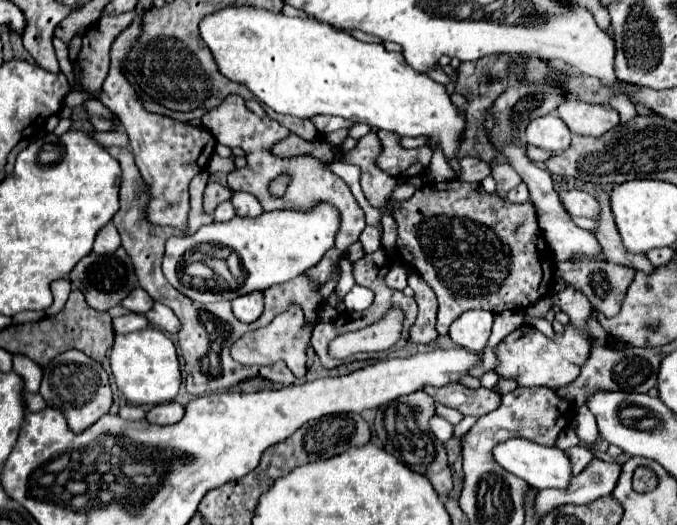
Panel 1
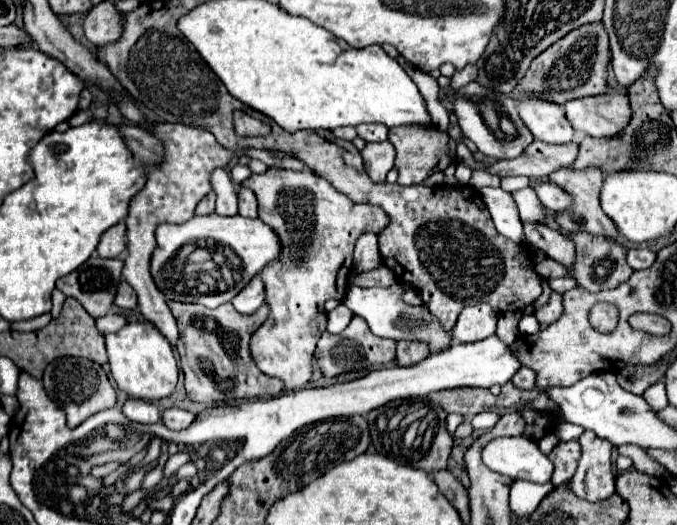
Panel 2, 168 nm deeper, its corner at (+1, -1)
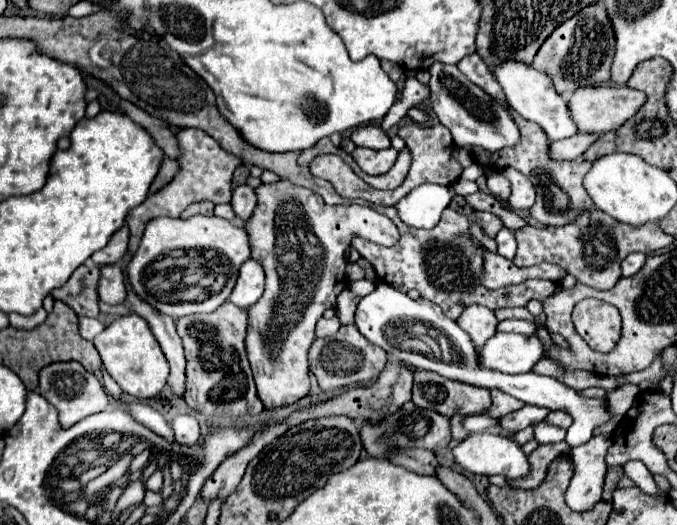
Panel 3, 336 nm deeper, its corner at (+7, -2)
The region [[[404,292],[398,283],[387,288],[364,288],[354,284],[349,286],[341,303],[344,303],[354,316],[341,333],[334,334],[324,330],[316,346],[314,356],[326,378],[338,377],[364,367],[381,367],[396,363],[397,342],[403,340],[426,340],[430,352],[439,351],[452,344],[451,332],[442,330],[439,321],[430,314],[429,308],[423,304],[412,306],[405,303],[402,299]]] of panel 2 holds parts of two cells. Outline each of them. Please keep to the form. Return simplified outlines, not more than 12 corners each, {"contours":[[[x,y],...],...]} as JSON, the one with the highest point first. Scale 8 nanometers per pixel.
{"contours":[[[351,284],[341,303],[378,337],[449,347],[451,332],[423,304]],[[352,316],[324,330],[314,356],[326,378],[396,363],[397,342]]]}

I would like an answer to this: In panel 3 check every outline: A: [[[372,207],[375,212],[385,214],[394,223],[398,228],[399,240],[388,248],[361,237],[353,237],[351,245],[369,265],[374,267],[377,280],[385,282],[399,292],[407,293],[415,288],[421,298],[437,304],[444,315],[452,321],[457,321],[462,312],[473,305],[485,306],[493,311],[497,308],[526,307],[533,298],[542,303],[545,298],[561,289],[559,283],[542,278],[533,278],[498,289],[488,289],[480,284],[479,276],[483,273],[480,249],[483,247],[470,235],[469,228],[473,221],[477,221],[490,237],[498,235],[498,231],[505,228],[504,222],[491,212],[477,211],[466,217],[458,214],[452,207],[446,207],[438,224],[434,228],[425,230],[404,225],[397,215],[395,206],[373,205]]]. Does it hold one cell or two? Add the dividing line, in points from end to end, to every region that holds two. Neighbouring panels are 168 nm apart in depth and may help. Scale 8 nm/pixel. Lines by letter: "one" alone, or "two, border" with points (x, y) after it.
A: one

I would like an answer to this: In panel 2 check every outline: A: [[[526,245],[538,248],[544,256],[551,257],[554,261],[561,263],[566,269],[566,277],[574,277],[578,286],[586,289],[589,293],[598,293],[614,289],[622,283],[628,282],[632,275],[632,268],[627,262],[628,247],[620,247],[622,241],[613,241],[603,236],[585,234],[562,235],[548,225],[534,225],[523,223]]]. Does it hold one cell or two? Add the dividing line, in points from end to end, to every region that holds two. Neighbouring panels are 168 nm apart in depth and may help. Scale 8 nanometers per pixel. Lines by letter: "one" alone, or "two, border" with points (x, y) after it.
A: two, border (569, 235), (568, 237), (575, 248), (574, 276)

